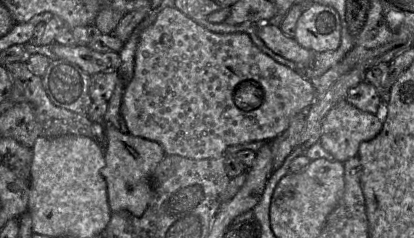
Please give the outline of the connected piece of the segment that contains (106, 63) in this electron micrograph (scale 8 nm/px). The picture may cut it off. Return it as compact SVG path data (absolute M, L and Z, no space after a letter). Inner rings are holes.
M57 43L51 45L57 59L64 59L76 64L90 76L104 71L117 71L121 60L117 52L97 52L87 45L65 46Z

